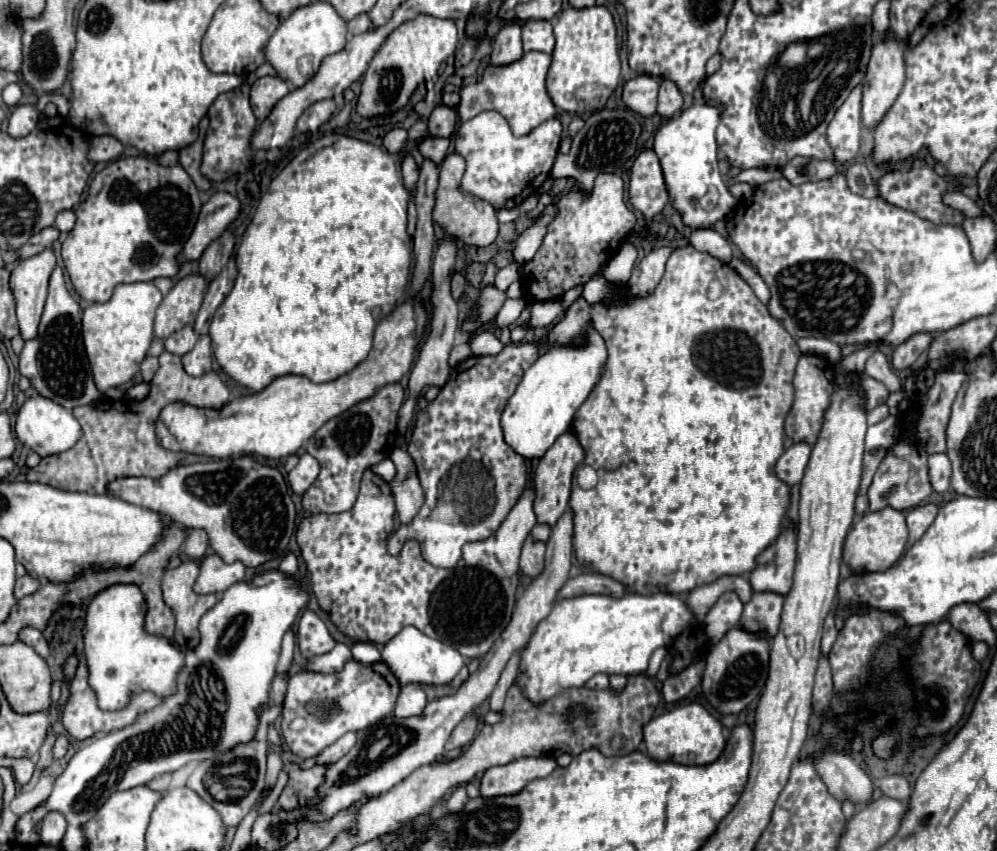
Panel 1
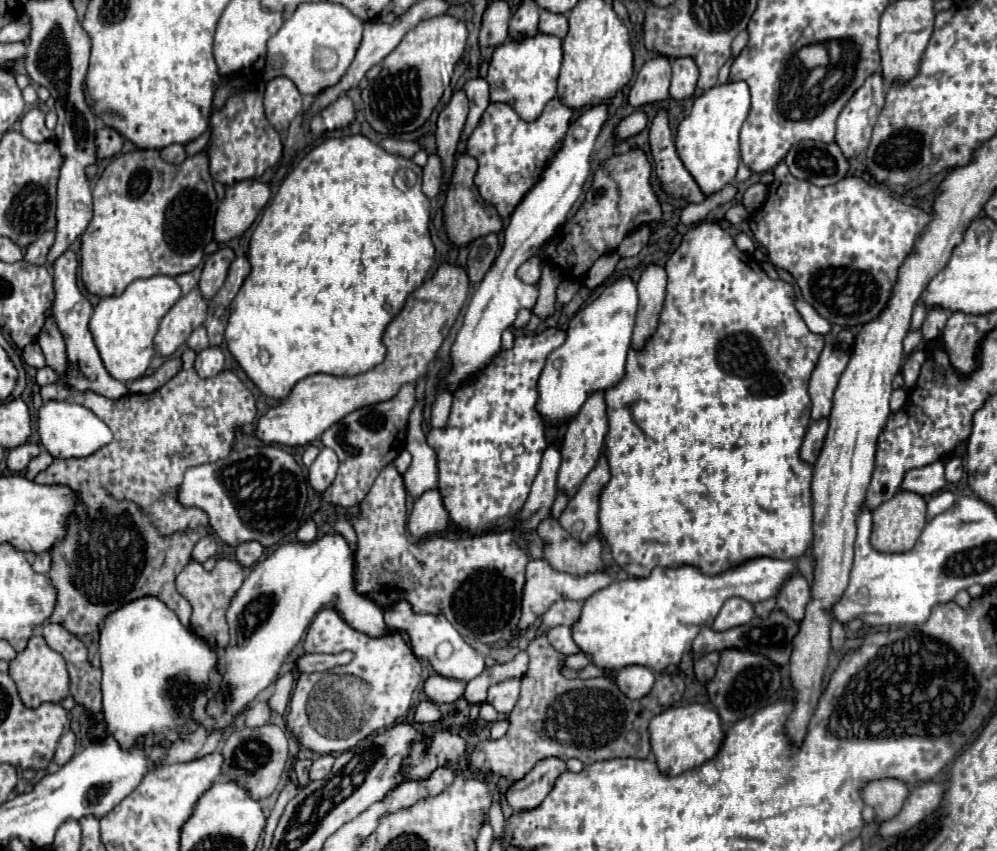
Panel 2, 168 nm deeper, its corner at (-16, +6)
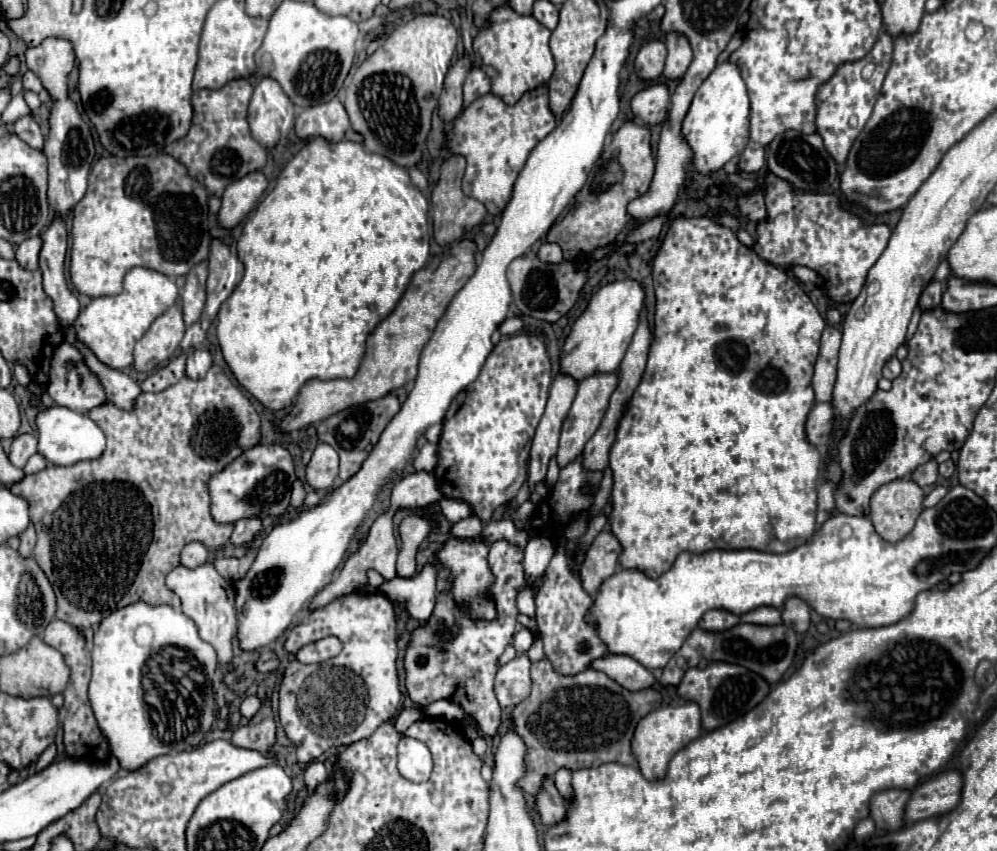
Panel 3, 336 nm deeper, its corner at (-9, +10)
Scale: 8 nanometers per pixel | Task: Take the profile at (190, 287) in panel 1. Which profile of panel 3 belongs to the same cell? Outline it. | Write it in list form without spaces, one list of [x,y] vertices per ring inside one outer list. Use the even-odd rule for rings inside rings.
[[[169,307],[161,317],[153,321],[149,331],[135,343],[133,367],[135,371],[149,373],[163,361],[171,359],[177,351],[185,333],[185,323],[181,315],[181,307]]]

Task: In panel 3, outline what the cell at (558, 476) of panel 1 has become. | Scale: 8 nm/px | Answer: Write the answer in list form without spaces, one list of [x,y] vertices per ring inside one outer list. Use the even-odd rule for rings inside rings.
[[[597,373],[597,375],[591,375],[591,377],[585,377],[579,381],[579,391],[577,391],[577,397],[571,405],[571,411],[563,423],[563,431],[561,431],[561,441],[559,441],[559,451],[557,451],[557,461],[559,461],[559,467],[565,467],[567,463],[575,461],[577,455],[583,453],[583,447],[585,443],[593,437],[593,433],[597,431],[605,411],[607,411],[607,405],[609,405],[609,397],[611,393],[617,389],[617,383],[619,383],[619,377],[617,373]]]

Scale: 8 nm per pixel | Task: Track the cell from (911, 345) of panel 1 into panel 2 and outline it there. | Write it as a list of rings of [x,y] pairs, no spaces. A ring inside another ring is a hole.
[[[940,307],[928,311],[926,321],[922,325],[922,337],[924,337],[924,341],[934,341],[934,339],[938,339],[942,335],[944,325],[948,321],[948,315],[950,315],[950,311],[940,309]]]

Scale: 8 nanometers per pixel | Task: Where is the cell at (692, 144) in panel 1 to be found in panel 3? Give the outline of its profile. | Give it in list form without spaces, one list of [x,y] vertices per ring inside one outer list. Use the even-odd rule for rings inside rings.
[[[731,61],[717,63],[711,75],[703,81],[683,121],[683,135],[693,147],[693,163],[705,175],[721,169],[735,155],[743,153],[749,141],[749,97],[737,65]]]

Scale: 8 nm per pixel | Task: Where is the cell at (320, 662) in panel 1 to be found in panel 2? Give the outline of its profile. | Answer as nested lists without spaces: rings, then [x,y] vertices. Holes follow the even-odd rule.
[[[342,651],[336,655],[304,655],[296,661],[300,673],[314,673],[314,671],[328,671],[340,665],[348,665],[352,661],[350,651]]]

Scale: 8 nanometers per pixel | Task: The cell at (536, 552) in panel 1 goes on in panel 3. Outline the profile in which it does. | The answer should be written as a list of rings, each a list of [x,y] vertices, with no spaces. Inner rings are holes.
[[[601,531],[587,549],[583,565],[579,565],[585,591],[595,597],[601,583],[615,573],[617,567],[617,539],[611,531]]]

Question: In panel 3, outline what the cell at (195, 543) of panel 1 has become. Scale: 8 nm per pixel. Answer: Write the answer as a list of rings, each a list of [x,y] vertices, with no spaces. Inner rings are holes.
[[[193,541],[193,543],[183,547],[183,551],[181,551],[181,565],[185,565],[187,569],[197,569],[197,567],[207,563],[207,557],[209,557],[207,547],[197,543],[197,541]]]

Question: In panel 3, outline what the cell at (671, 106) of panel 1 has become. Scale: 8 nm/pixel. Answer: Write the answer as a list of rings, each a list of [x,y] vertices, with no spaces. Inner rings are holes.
[[[669,33],[665,39],[665,45],[667,45],[667,59],[665,59],[663,75],[667,79],[679,79],[687,71],[693,59],[689,41],[683,33]]]

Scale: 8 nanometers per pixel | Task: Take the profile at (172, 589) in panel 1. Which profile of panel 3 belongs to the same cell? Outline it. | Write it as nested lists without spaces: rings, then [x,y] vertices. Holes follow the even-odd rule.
[[[205,563],[197,569],[187,569],[187,567],[175,567],[169,575],[167,575],[167,587],[181,599],[183,605],[183,613],[189,615],[197,627],[199,627],[199,635],[203,641],[211,643],[217,651],[219,663],[221,665],[229,665],[231,663],[231,641],[233,635],[237,631],[237,617],[235,617],[235,587],[231,583],[227,583],[211,563]]]

